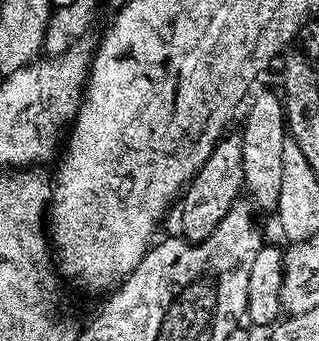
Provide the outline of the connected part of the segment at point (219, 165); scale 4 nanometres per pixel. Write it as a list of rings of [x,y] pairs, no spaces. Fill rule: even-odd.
[[[228,134],[216,141],[210,158],[202,162],[202,166],[188,181],[179,197],[178,207],[175,209],[176,224],[180,227],[179,235],[189,242],[199,242],[214,234],[218,222],[222,222],[232,205],[237,203],[239,196],[236,195],[241,195],[243,186],[242,138],[239,134]]]

